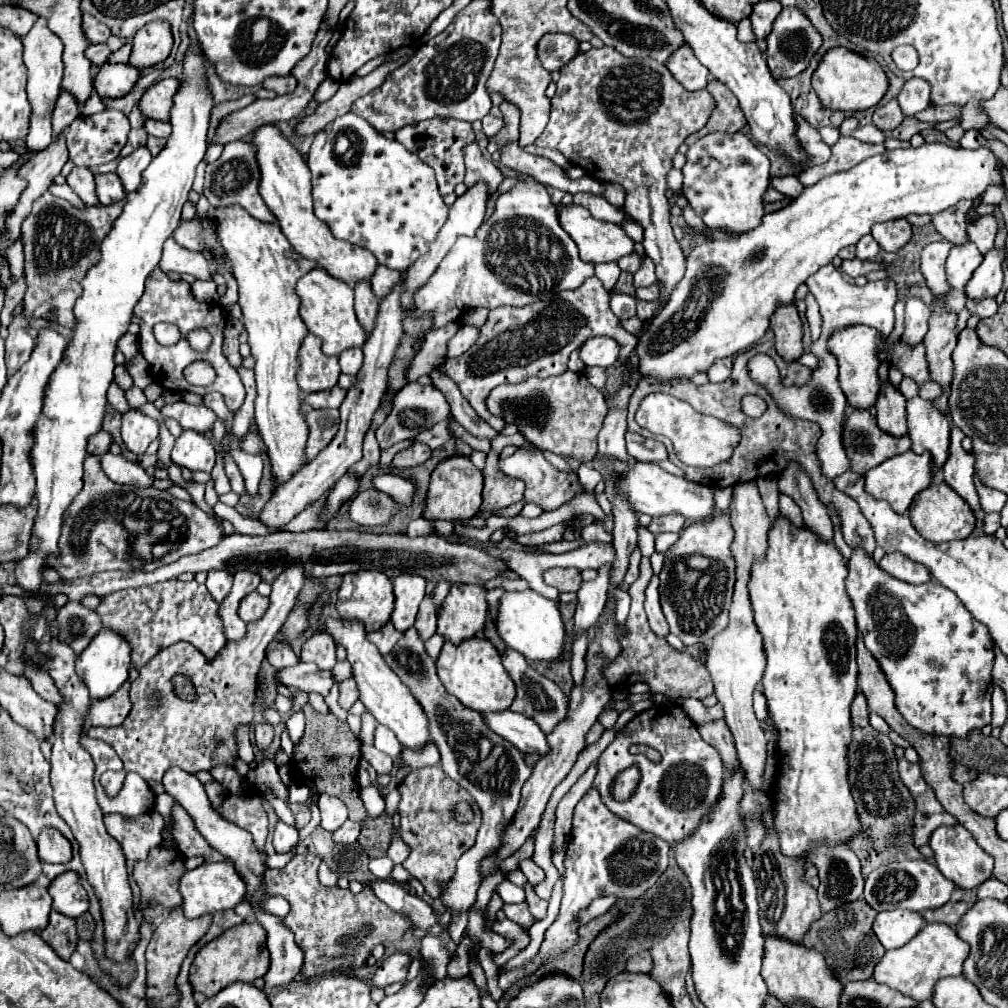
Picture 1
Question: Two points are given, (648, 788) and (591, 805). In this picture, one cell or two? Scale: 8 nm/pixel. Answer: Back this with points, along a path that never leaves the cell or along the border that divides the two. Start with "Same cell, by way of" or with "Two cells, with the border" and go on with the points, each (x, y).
Two cells, with the border (592, 787), (600, 793), (602, 802), (609, 807), (612, 814), (637, 826), (640, 830), (655, 834), (673, 847)

